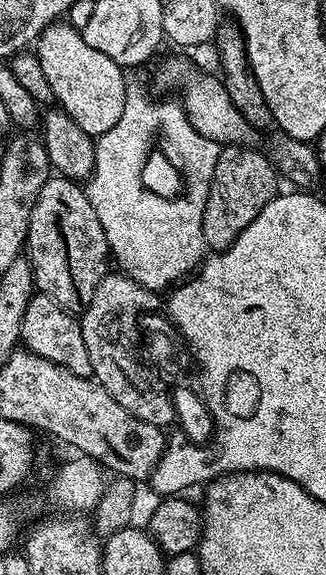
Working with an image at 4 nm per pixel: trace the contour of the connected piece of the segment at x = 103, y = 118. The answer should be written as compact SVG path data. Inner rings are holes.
M67 21L51 23L36 40L34 53L52 90L52 99L60 102L59 110L74 117L85 133L99 137L118 125L130 90L129 84L124 84L125 68L110 61L106 53L98 53L98 49L86 45L81 31Z

